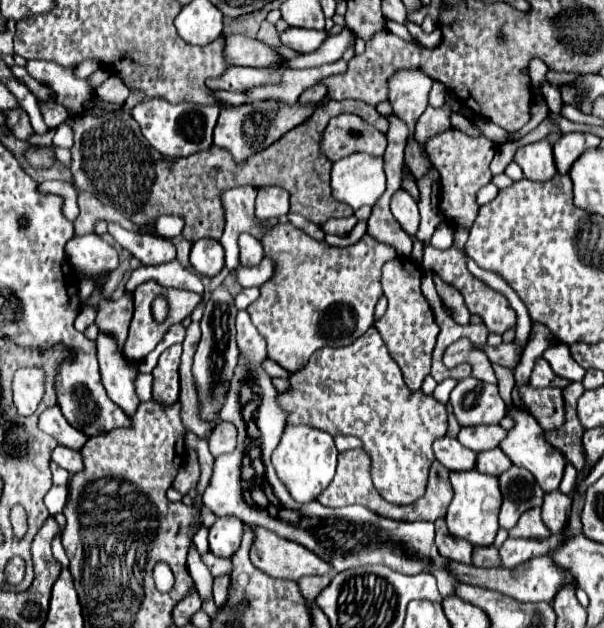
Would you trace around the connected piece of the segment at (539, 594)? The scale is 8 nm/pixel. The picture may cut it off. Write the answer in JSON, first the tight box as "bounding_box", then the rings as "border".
{"bounding_box":[452,556,572,602],"border":[[[540,556],[540,558],[532,558],[516,568],[476,568],[476,566],[468,566],[468,564],[452,564],[456,576],[460,578],[460,582],[466,584],[474,584],[474,586],[482,586],[482,588],[492,588],[498,590],[502,594],[508,594],[512,598],[518,598],[520,602],[552,602],[556,596],[556,590],[560,590],[564,580],[572,580],[572,576],[568,576],[568,572],[560,570],[552,560]]]}

